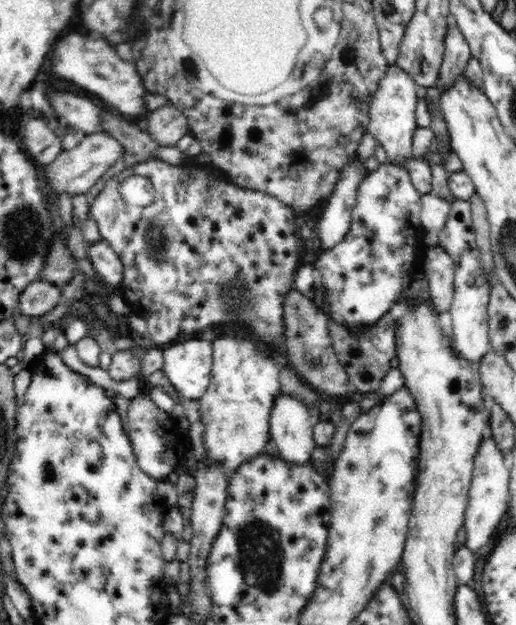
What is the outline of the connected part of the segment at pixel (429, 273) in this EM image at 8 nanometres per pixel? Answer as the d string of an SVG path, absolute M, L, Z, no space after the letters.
M440 244L428 249L423 263L424 283L429 285L427 297L437 314L450 311L454 299L454 267L452 257Z

